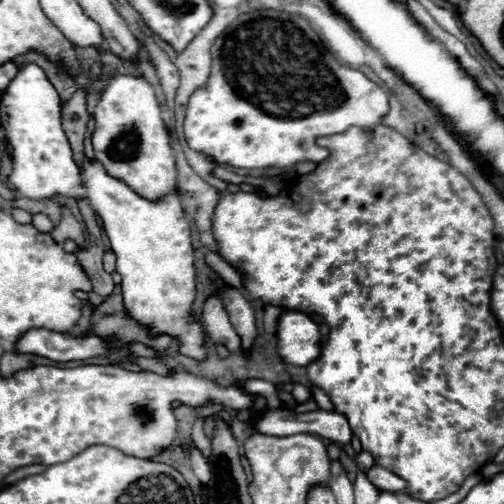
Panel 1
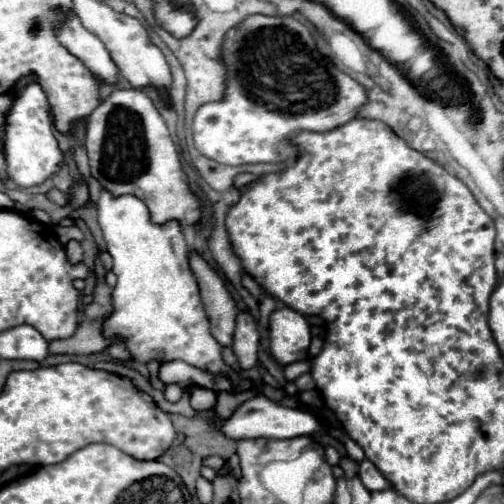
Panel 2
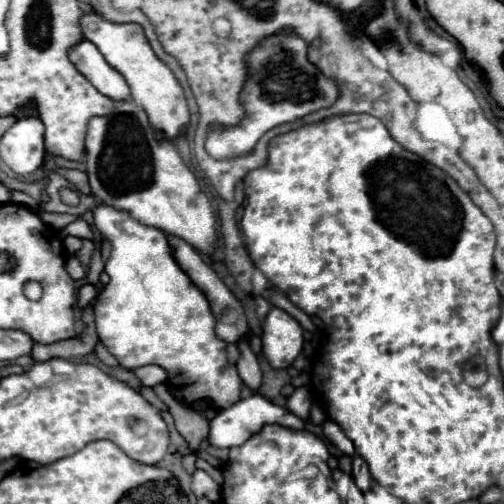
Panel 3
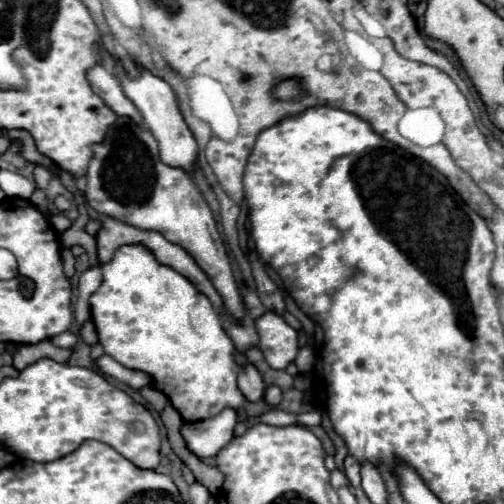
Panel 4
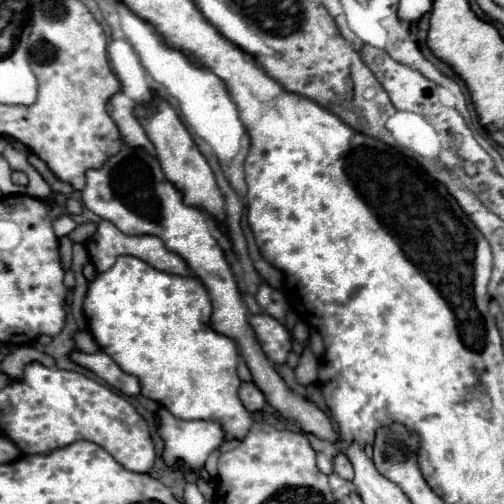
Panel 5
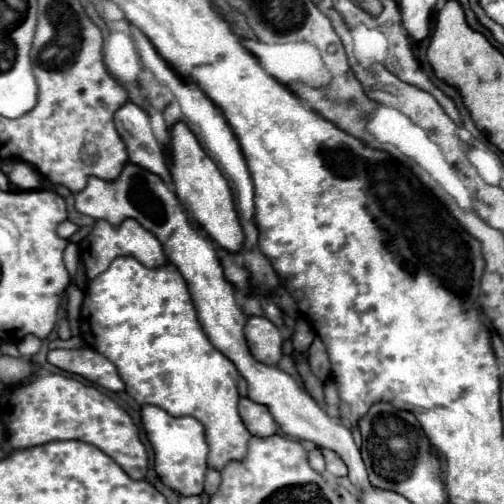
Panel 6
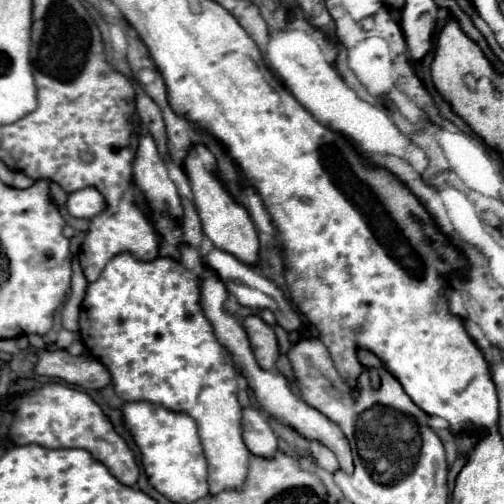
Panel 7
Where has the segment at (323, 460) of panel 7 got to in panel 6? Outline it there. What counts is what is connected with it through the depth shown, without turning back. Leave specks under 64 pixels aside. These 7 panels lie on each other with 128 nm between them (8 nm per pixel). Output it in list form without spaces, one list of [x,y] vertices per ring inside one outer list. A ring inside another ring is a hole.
[[[322,448],[320,450],[322,452],[322,456],[324,456],[324,460],[326,460],[326,472],[328,474],[332,474],[332,476],[346,476],[346,464],[332,452],[332,450],[326,450],[326,448]]]

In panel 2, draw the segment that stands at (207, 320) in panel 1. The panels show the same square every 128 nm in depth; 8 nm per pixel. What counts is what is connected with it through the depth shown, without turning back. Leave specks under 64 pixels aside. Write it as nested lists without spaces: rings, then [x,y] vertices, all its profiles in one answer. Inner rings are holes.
[[[190,252],[188,262],[190,262],[190,270],[196,276],[208,320],[212,314],[212,336],[220,340],[222,346],[230,346],[236,326],[236,314],[238,314],[236,302],[226,290],[220,276],[208,266],[208,262],[204,262],[202,256]]]

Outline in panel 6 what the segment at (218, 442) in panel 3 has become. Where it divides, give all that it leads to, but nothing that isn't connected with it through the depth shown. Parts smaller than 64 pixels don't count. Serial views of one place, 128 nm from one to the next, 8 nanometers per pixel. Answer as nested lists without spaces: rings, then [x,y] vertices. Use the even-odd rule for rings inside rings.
[[[142,406],[140,420],[148,442],[154,448],[154,468],[160,476],[162,484],[174,490],[178,496],[200,496],[204,490],[204,476],[206,476],[206,456],[208,444],[204,440],[204,428],[196,418],[184,416],[174,418],[158,406]]]

